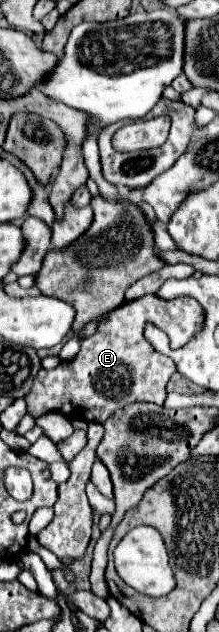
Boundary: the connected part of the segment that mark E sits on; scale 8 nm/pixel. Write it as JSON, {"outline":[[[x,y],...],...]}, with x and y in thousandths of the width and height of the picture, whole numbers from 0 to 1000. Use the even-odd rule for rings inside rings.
{"outline":[[[685,470],[548,483],[420,533],[374,540],[365,559],[338,568],[283,571],[247,584],[174,587],[137,622],[110,628],[128,657],[164,663],[265,650],[311,663],[475,669],[502,653],[621,634],[685,634],[740,644],[758,634],[758,606],[804,578],[667,540],[667,511],[685,511]]]}

